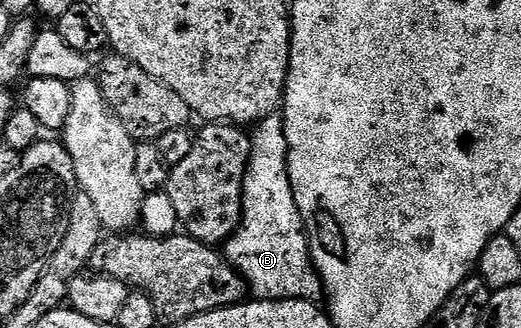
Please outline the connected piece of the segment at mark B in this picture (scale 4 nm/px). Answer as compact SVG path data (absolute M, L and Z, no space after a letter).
M275 113L253 128L250 138L250 168L246 171L246 185L242 194L242 224L238 232L224 244L226 259L244 276L249 290L264 299L323 298L322 278L314 268L314 256L310 254L310 237L306 233L306 220L296 205L294 186L290 180L290 158L286 140L286 124L281 114Z

